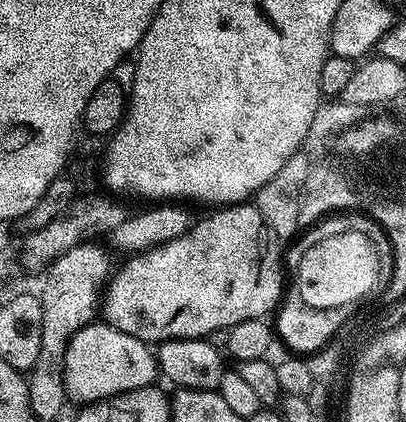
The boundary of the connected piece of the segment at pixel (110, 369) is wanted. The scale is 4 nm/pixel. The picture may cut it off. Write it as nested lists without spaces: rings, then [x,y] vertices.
[[[92,322],[85,325],[67,343],[67,353],[63,359],[63,373],[68,401],[75,403],[76,400],[76,405],[86,406],[95,404],[99,400],[110,400],[113,396],[120,396],[122,392],[152,387],[156,383],[155,376],[157,377],[157,356],[142,340],[117,330],[112,324]]]

